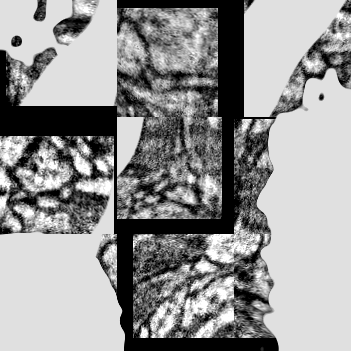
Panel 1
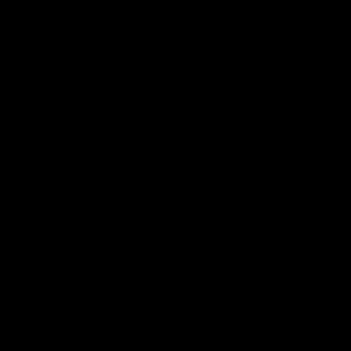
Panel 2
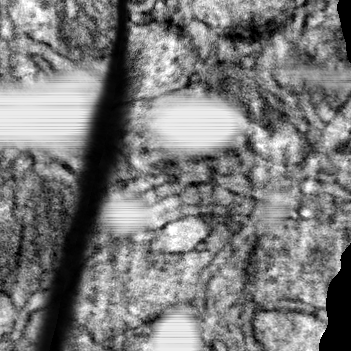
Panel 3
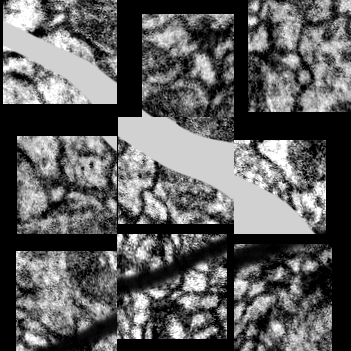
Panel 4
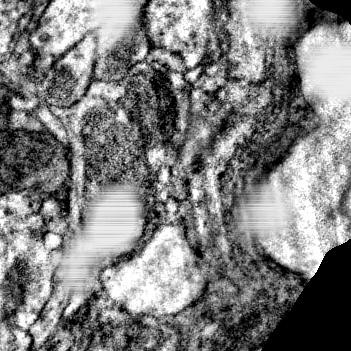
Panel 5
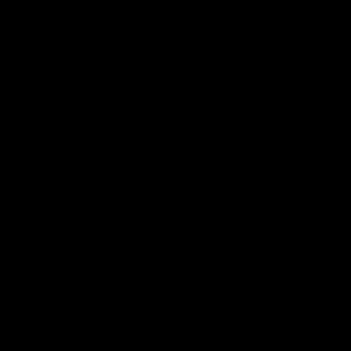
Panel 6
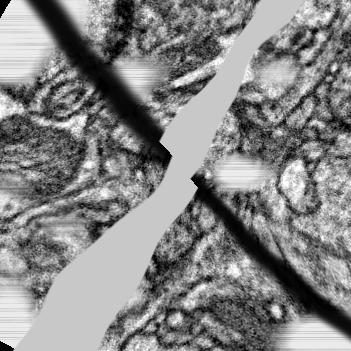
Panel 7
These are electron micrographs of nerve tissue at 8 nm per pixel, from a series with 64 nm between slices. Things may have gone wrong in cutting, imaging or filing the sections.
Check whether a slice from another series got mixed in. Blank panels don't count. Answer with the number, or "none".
5

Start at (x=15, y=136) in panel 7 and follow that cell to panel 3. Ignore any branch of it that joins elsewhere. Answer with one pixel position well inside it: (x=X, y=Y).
(x=84, y=2)

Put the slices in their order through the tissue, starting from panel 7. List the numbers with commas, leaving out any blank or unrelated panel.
7, 3, 1, 4

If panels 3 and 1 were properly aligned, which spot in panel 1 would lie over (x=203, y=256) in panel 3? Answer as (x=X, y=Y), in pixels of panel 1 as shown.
(x=161, y=78)

